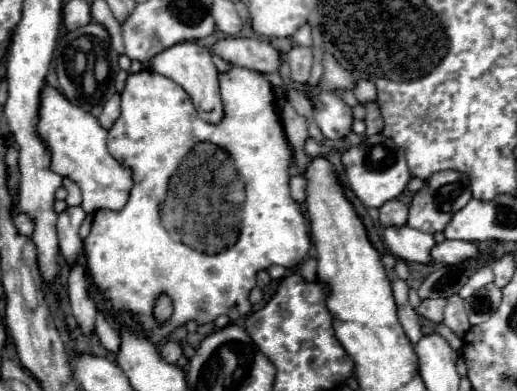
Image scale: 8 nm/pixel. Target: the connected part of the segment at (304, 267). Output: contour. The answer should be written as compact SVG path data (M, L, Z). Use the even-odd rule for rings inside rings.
M307 259L307 261L303 261L299 265L299 273L301 273L301 277L305 277L305 281L315 281L317 279L315 269L317 269L317 261L315 259Z

